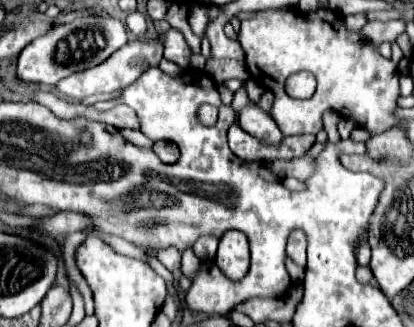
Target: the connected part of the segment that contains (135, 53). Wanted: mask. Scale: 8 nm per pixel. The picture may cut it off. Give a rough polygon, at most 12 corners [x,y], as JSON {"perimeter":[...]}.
{"perimeter":[[162,37],[128,41],[98,67],[64,77],[70,101],[128,87],[162,59]]}

